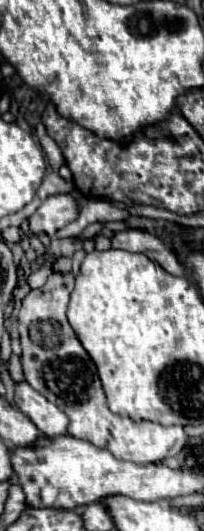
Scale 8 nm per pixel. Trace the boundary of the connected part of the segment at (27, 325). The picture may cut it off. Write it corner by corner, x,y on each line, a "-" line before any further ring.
52,272
42,288
30,290
24,296
18,312
24,380
70,418
68,434
74,438
94,442
96,446
110,450
116,458
138,464
160,462
178,454
188,440
182,426
160,426
150,420
132,420
110,412
96,366
76,334
72,334
72,326
66,320
72,288
72,272

